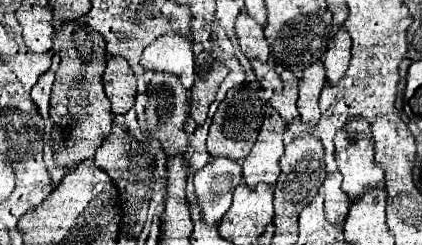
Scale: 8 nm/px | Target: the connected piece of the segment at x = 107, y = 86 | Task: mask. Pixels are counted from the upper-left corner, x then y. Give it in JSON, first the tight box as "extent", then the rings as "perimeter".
{"extent":[102,57,136,113],"perimeter":[[[112,57],[102,75],[106,97],[112,103],[112,113],[126,113],[134,105],[136,77],[124,57]]]}

